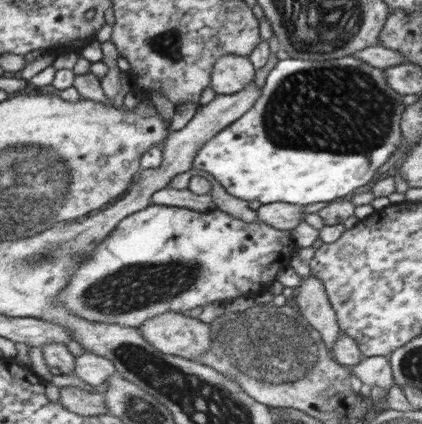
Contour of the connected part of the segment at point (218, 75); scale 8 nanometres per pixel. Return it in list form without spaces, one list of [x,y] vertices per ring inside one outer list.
[[[222,55],[213,69],[213,90],[217,94],[239,93],[255,80],[255,74],[248,56]]]

